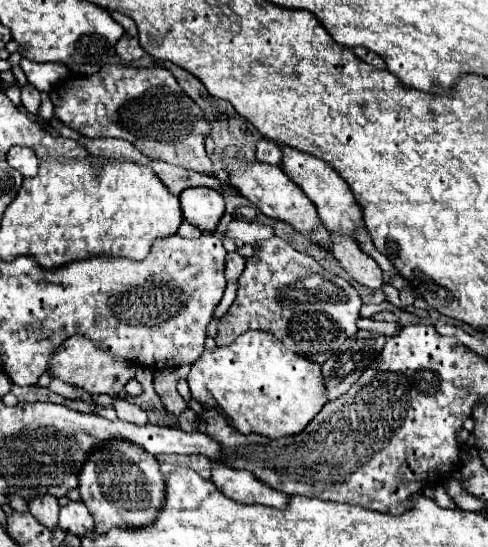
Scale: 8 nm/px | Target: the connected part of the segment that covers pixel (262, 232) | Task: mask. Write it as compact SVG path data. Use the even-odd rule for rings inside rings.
M234 219L228 223L224 237L226 239L240 239L244 243L252 243L252 241L260 241L260 239L268 239L272 237L274 231L266 225L260 223L248 223L242 219Z

